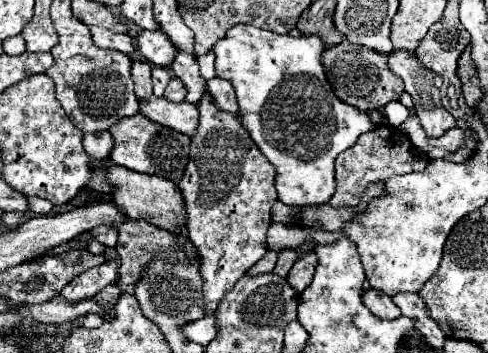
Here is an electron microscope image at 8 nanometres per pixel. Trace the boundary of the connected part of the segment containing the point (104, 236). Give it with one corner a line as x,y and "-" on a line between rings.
97,227
97,229
91,229
91,233
105,247
115,247
115,243
117,243
117,229
115,227

